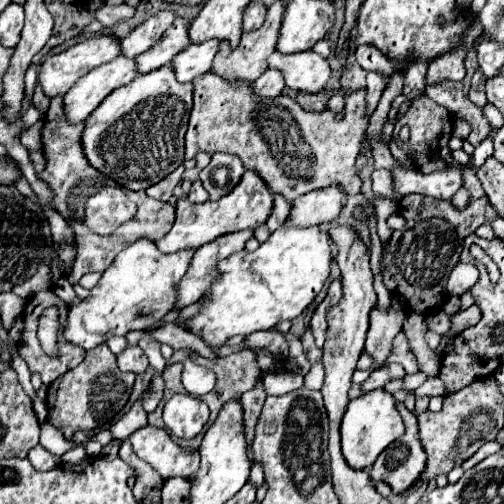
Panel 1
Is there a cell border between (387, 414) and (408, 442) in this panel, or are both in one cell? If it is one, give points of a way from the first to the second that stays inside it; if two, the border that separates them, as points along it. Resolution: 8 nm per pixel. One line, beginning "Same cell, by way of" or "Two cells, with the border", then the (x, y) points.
Two cells, with the border (368, 470), (374, 465), (378, 456), (405, 432), (402, 417), (400, 416), (399, 409), (397, 409), (398, 403)

